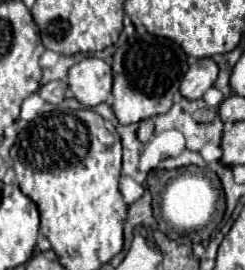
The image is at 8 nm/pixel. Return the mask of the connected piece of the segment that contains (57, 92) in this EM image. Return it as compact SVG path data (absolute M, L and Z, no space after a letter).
M54 80L54 82L48 82L44 84L40 90L38 90L38 96L50 104L60 104L64 100L64 94L68 90L68 82L66 80Z

